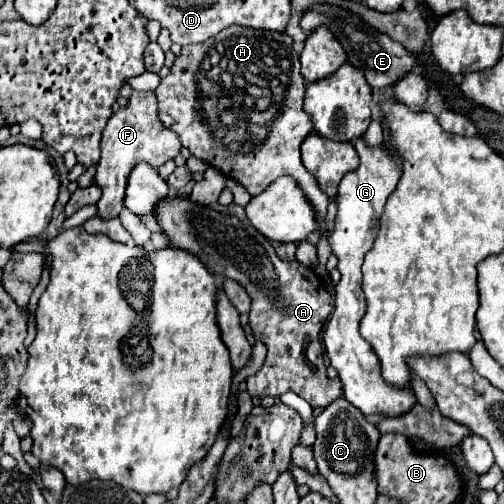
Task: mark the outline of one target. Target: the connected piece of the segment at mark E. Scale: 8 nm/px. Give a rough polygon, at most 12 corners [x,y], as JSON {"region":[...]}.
{"region":[[316,5],[304,31],[326,25],[370,87],[392,89],[416,59],[358,15]]}

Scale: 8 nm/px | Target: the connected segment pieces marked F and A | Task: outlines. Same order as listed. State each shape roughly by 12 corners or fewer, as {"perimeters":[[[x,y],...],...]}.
{"perimeters":[[[132,93],[102,133],[98,217],[124,207],[138,161],[158,169],[180,151],[154,93]],[[164,199],[172,247],[250,295],[268,349],[252,399],[342,397],[320,331],[332,295],[238,217]]]}

